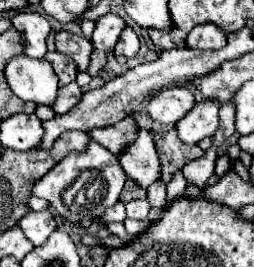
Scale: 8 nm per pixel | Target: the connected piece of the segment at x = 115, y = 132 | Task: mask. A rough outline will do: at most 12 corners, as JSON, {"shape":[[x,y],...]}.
{"shape":[[129,117],[119,125],[89,135],[115,155],[135,139],[137,125]]}

